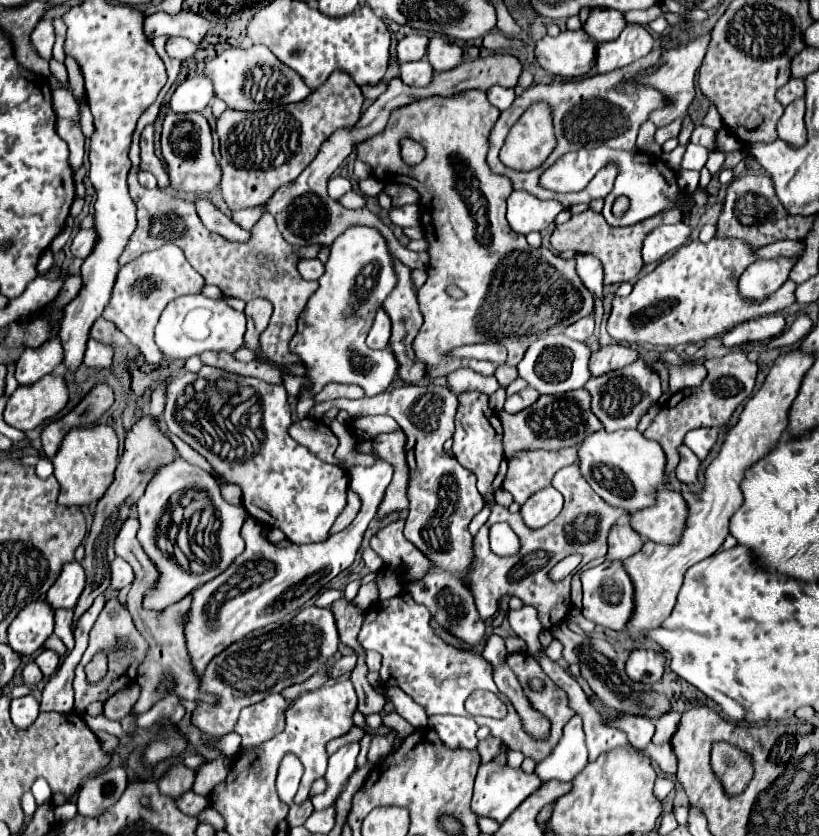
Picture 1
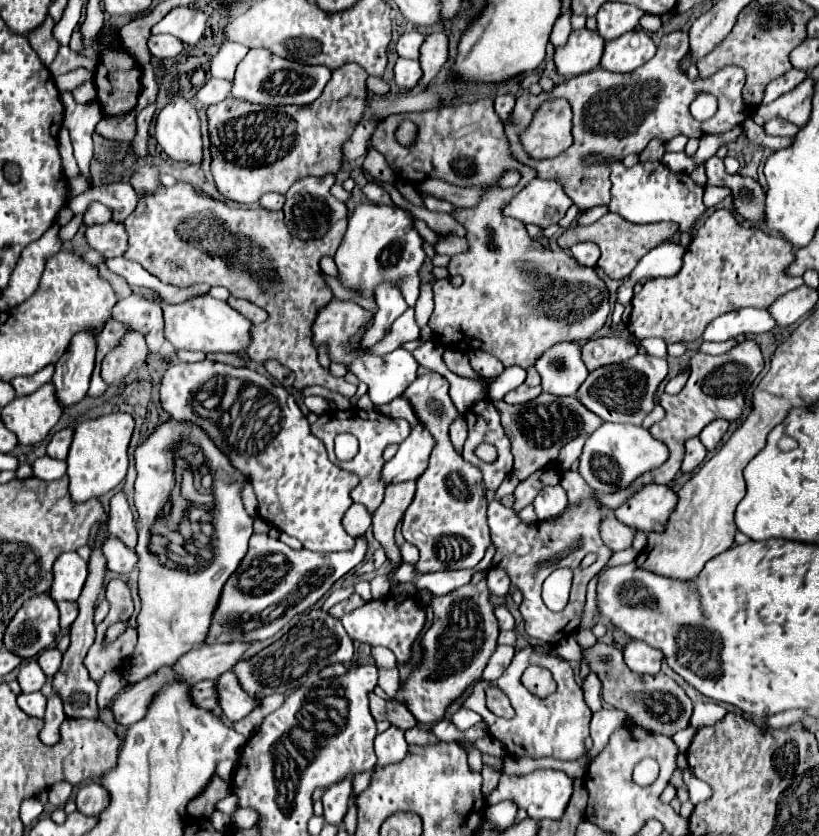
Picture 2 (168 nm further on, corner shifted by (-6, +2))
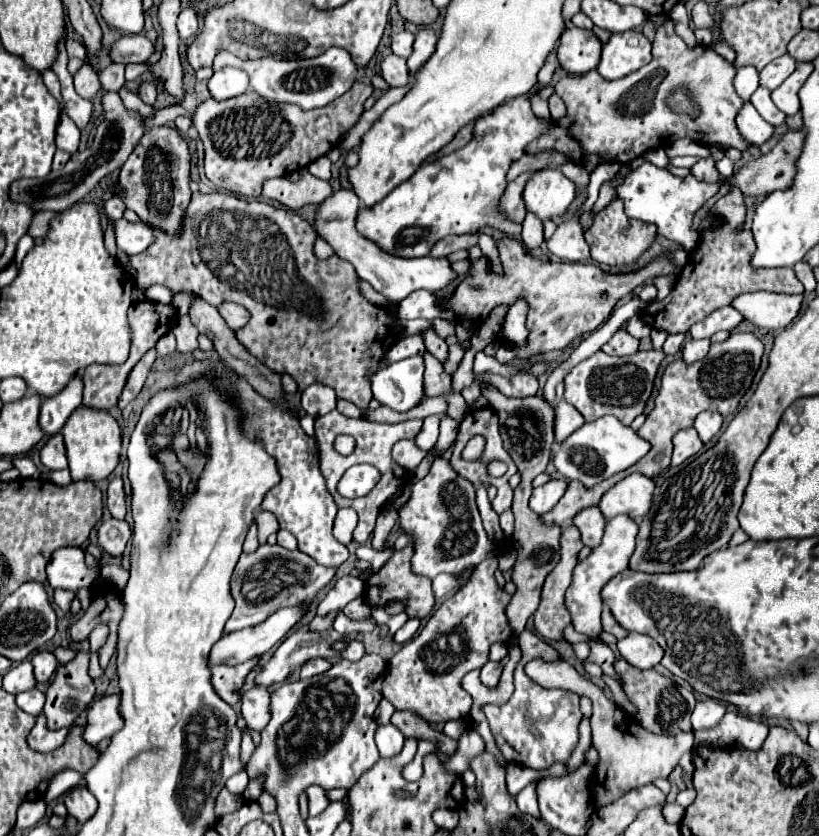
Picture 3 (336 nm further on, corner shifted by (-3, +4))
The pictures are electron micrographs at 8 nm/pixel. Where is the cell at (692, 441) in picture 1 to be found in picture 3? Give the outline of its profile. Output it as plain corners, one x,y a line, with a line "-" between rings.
703,411
695,419
695,429
703,443
709,443
719,433
721,425
723,425
723,417
717,411

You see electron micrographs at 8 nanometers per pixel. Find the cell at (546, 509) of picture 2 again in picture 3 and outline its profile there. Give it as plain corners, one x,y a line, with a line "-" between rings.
551,479
547,485
535,487
533,495
529,499
531,509
535,513
539,513
539,515
549,513
559,503
559,499
563,497
565,489
567,489
567,481
563,481
563,479

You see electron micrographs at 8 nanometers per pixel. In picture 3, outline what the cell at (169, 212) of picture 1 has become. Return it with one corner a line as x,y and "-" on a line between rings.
193,193
191,195
191,201
185,209
185,215
183,215
183,221
181,221
181,231
177,235
169,235
169,233
163,233
163,229
157,229
157,227
151,227
153,229
153,243
139,255
133,255
129,257
129,263
135,267
137,271
137,285
141,287
151,287
151,285
167,285
173,293
187,293
187,291
195,291
199,293
207,303
209,301
233,301
233,303
239,303
243,307
247,307
251,311
251,321
235,331
239,343
243,343
243,347
253,353
253,357
259,357
259,361
263,365
267,365
269,369
277,371
277,373
289,373
297,385
299,385
299,391
307,389
309,385
313,383
321,383
321,385
327,385
331,389
335,389
335,393
341,397
341,399
347,399
351,403
355,403
359,409
367,409
369,401
371,401
371,387
369,387
369,381
365,379
365,373
369,369
377,369
383,361
383,351
387,351
387,345
391,345
393,341
397,341
399,337
399,331
401,327
395,323
395,319
389,315
387,309
381,309
377,305
371,305
361,293
359,293
359,285
357,285
357,273
353,269
353,265
337,255
331,255
329,259
317,259
315,253
313,253
313,243
317,239
317,231
313,225
309,225
307,221
303,221
299,215
295,215
293,211
289,209
277,209
269,203
255,203
255,201
247,201
247,199
239,199
235,195
229,195
229,193

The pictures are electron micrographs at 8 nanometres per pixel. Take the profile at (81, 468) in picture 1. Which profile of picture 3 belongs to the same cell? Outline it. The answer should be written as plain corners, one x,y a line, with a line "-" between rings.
77,407
71,419
61,429
67,447
67,461
73,481
103,481
107,479
119,463
121,455
121,427
105,411
95,411
89,407

